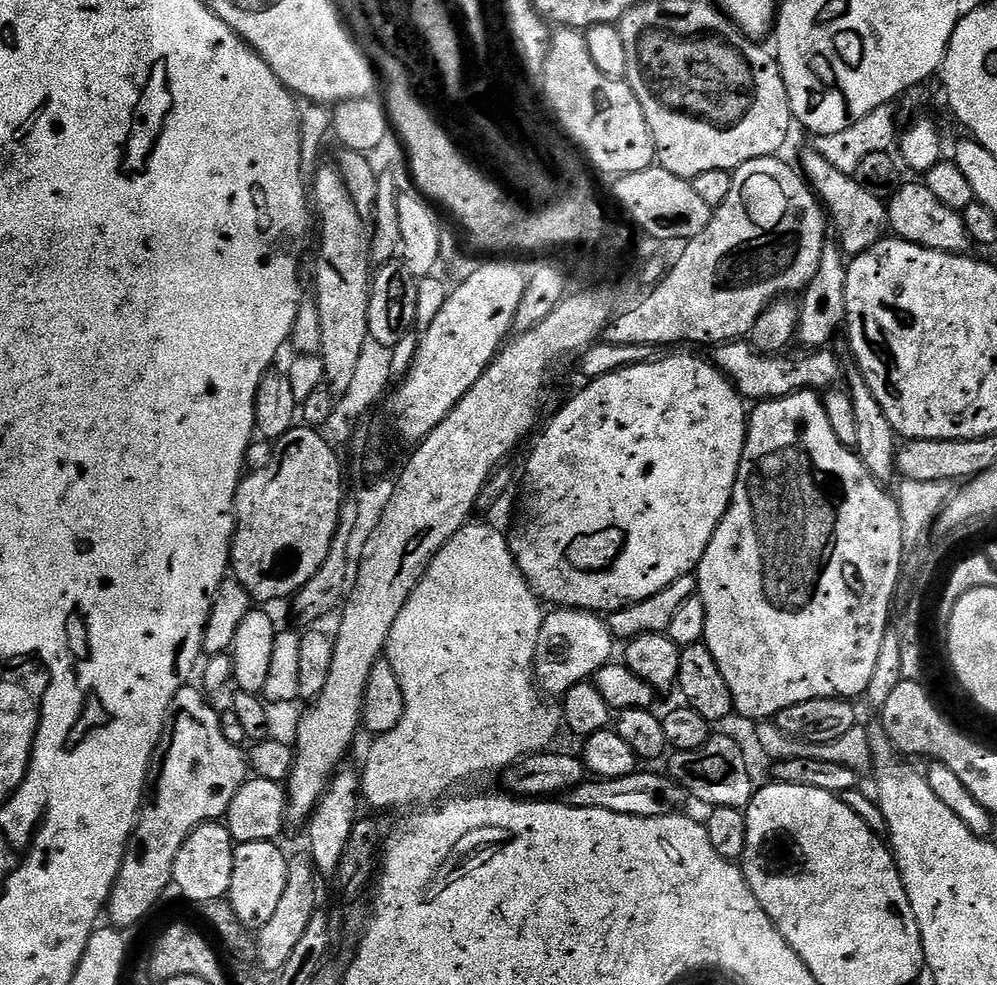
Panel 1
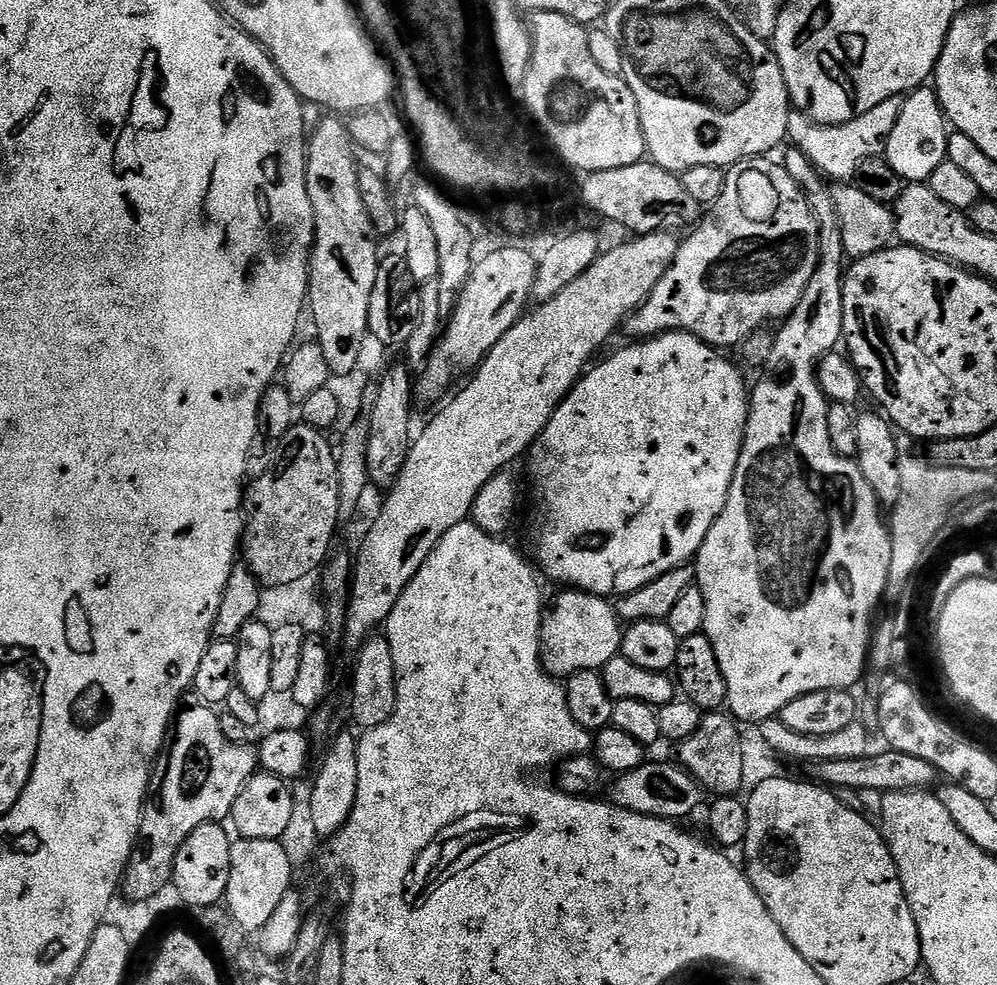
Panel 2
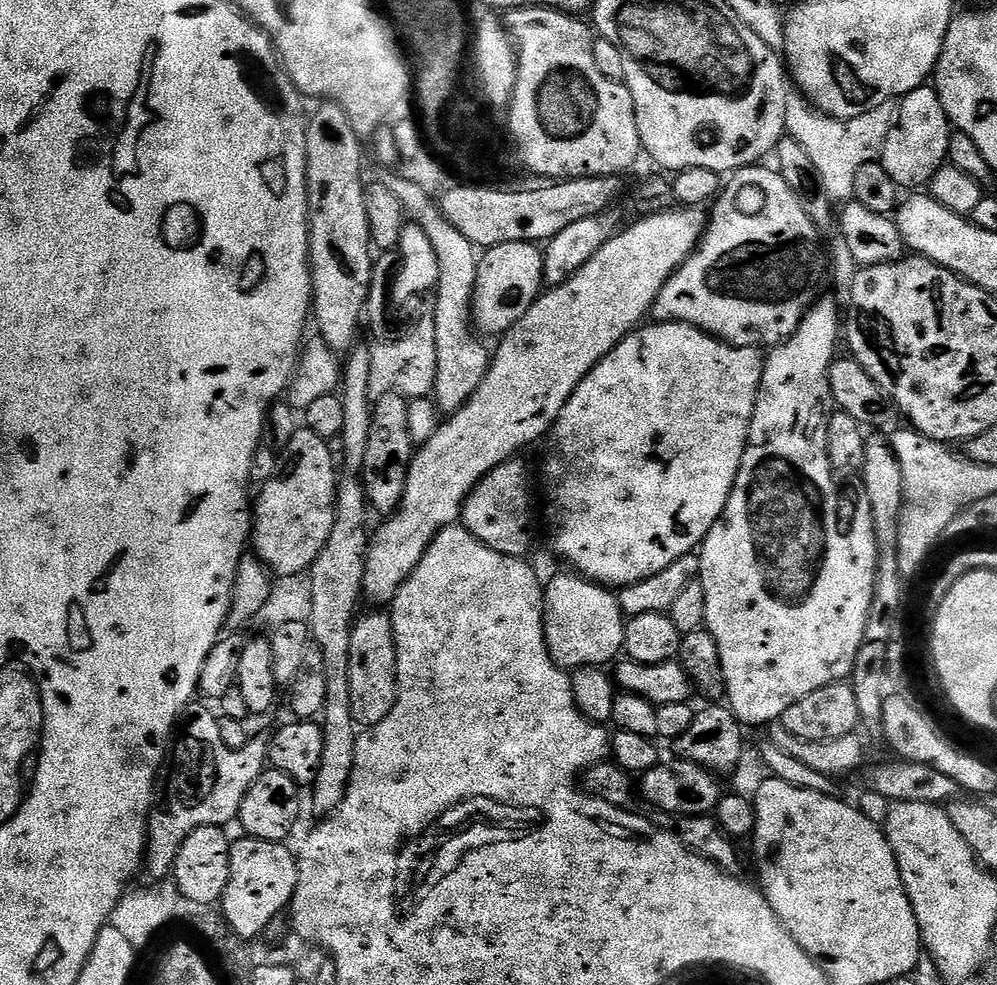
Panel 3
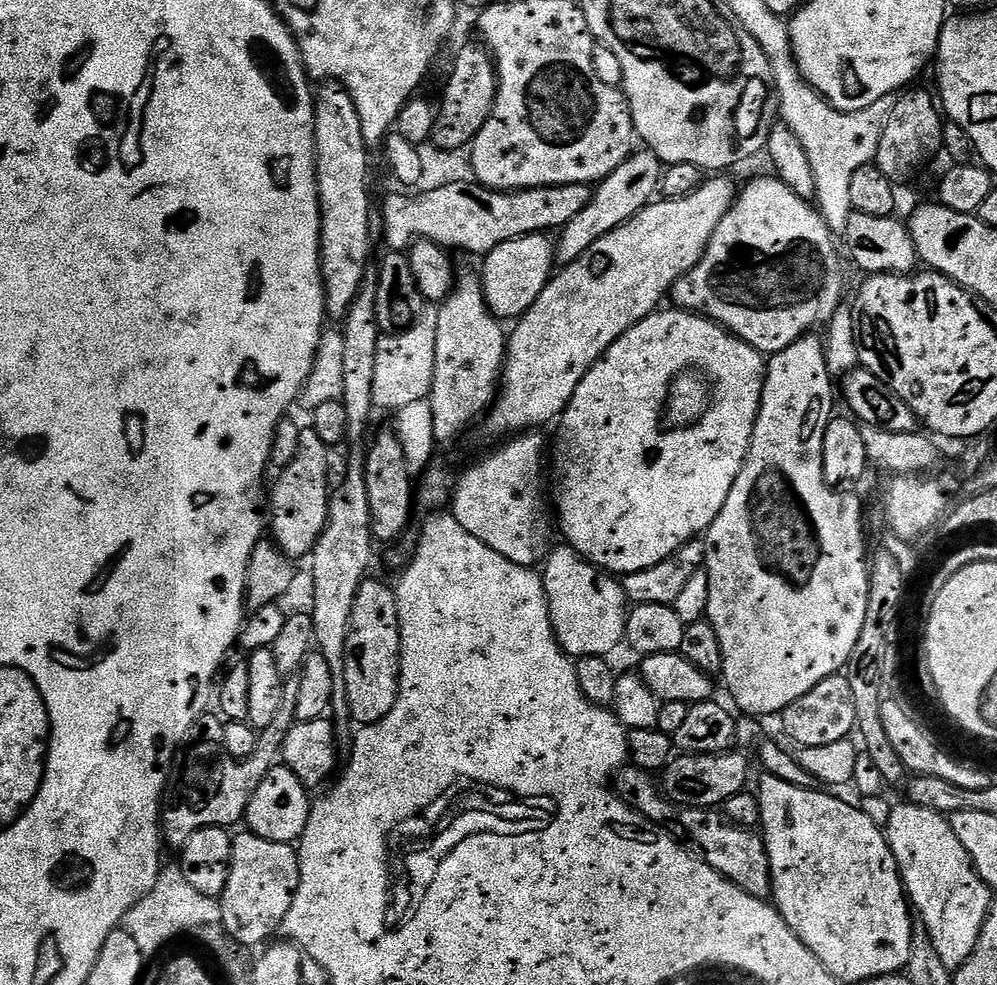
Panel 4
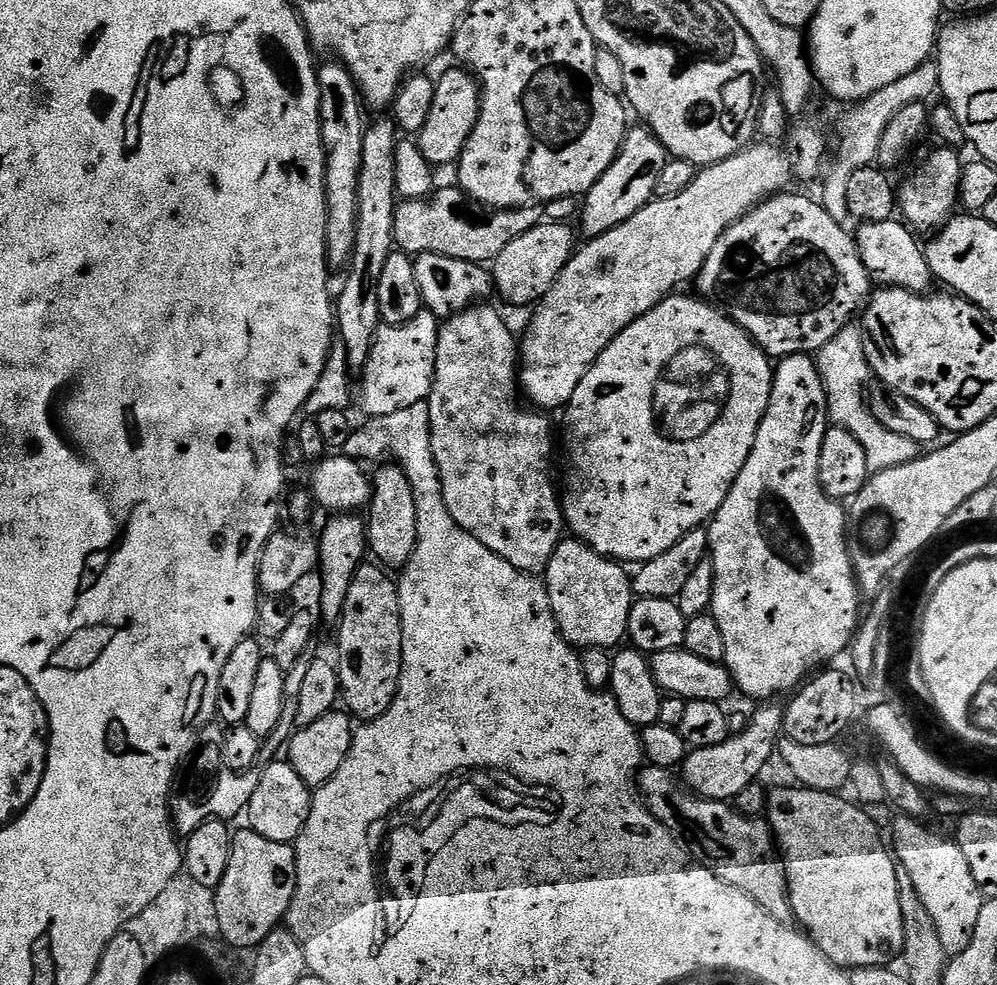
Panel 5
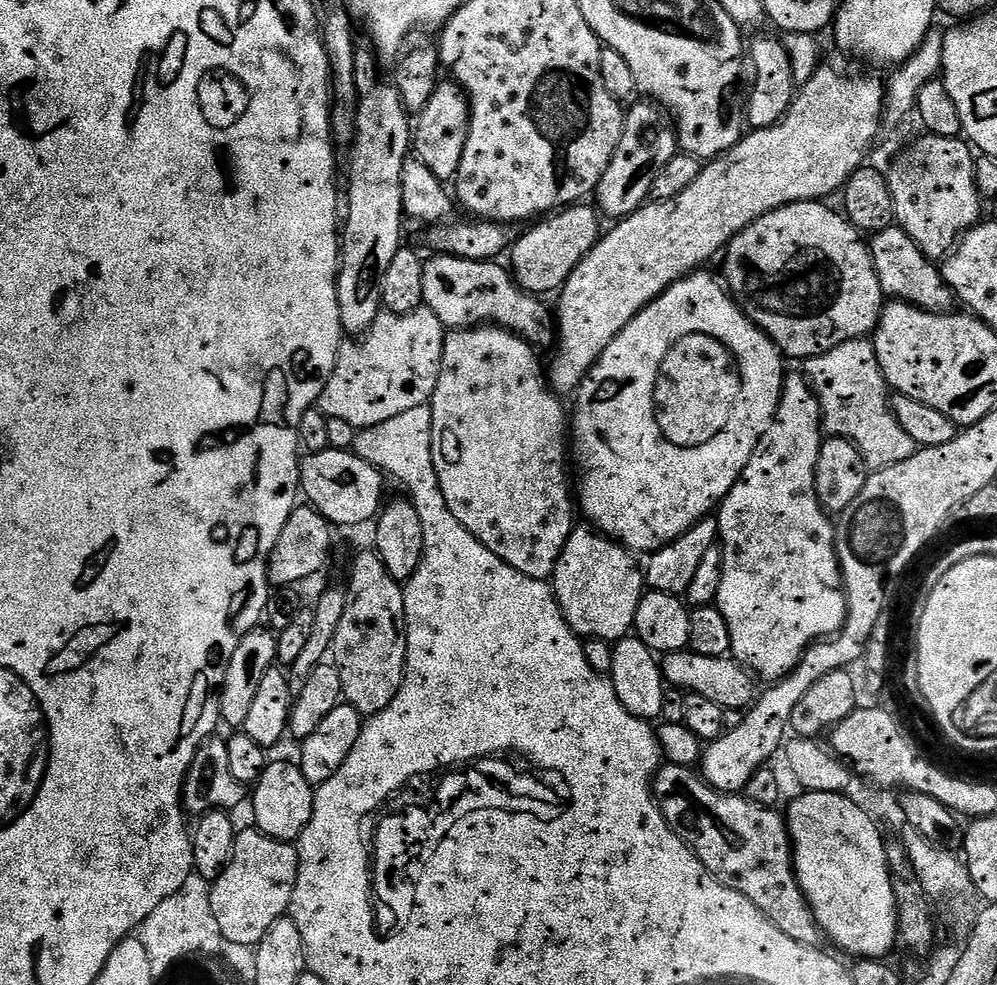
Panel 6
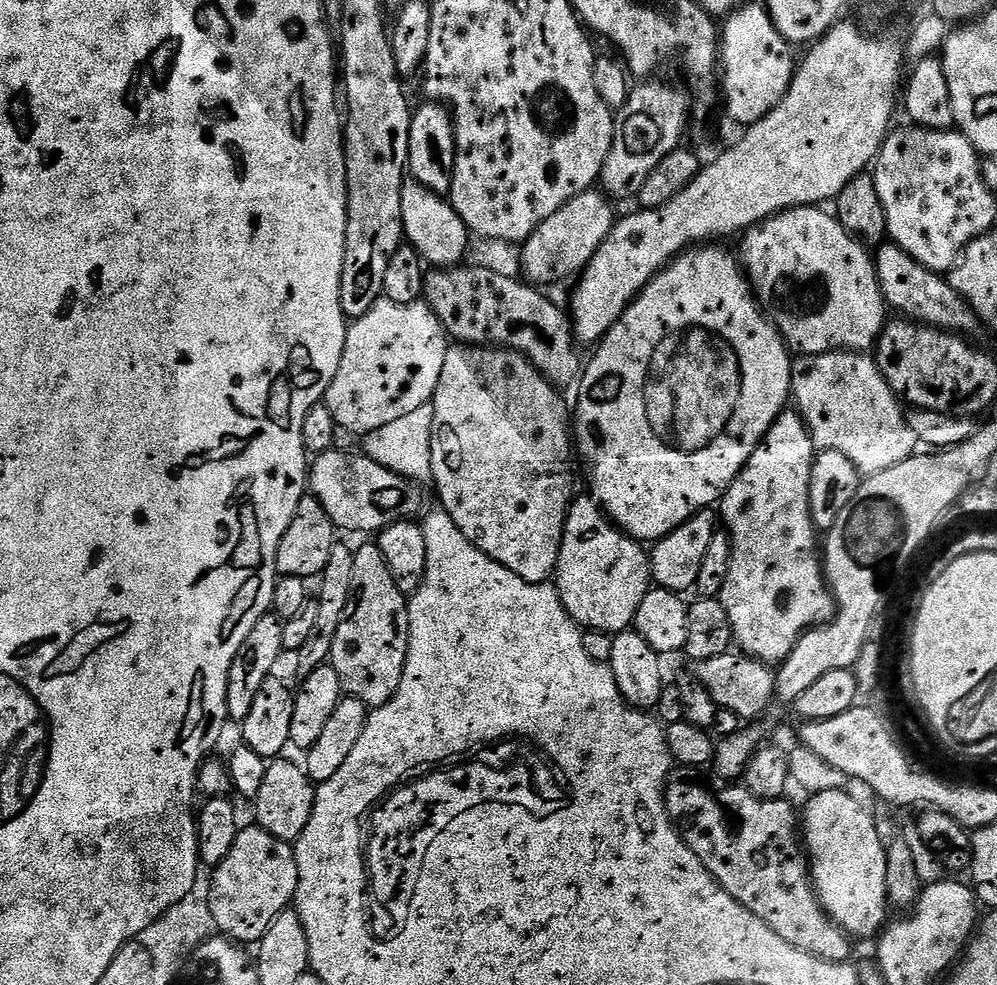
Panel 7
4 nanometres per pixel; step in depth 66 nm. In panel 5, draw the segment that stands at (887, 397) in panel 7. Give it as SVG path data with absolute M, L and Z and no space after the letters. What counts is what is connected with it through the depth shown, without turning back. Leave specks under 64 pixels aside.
M849 326L838 330L838 334L834 334L834 338L830 338L830 342L826 342L826 346L815 353L814 359L826 390L829 421L835 427L850 430L850 434L858 438L869 469L902 466L906 462L914 462L922 455L921 445L910 442L910 438L902 438L902 434L894 434L894 430L886 430L886 426L882 426L882 422L870 414L866 385L873 379L873 374L866 358L863 327Z

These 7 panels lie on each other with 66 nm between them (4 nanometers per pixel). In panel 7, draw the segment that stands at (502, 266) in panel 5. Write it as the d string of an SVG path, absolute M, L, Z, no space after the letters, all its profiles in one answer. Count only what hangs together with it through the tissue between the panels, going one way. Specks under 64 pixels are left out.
M589 190L566 202L562 210L550 214L550 218L546 218L546 222L542 222L542 226L538 226L522 245L524 253L520 260L524 263L523 275L536 286L556 284L571 276L572 279L579 277L616 225L618 213L612 209L612 205L613 201L603 191Z

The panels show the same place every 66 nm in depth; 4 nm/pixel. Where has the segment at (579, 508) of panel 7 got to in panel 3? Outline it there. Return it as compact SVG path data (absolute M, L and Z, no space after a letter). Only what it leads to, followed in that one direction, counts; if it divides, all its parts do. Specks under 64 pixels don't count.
M575 570L564 571L568 572L558 573L549 584L547 581L543 585L544 641L550 658L565 670L611 665L624 652L626 617L617 593Z

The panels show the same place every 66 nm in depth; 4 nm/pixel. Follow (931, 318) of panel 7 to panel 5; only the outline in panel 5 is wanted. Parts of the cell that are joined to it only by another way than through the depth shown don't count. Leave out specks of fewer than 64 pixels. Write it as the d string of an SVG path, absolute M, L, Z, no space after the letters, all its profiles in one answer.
M893 218L877 224L861 223L857 228L860 229L855 229L854 232L856 249L869 276L874 278L877 285L921 294L927 293L933 287L931 284L934 284L934 277L924 257L924 248L915 240L917 237L907 223Z

